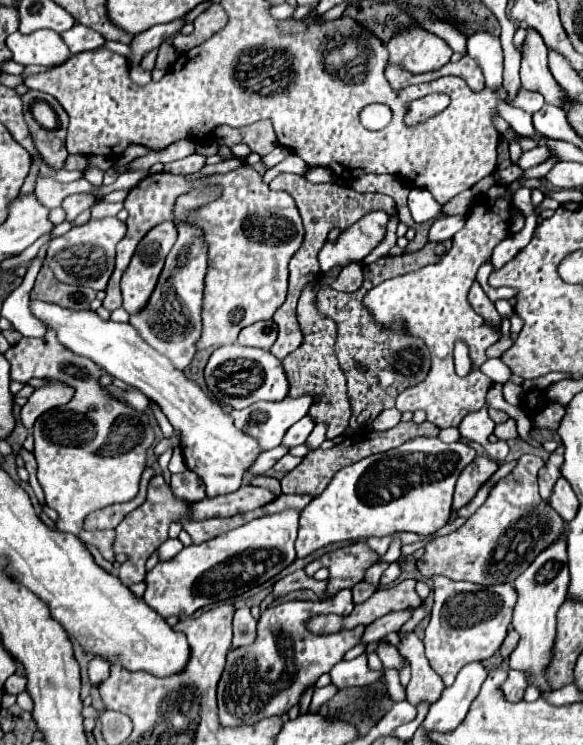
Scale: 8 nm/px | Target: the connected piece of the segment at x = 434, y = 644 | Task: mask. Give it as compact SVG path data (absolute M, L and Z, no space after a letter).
M444 576L434 578L434 608L426 628L426 658L446 686L454 684L456 674L466 664L484 662L500 648L512 620L514 602L516 590L512 584L478 586L472 582L454 582Z

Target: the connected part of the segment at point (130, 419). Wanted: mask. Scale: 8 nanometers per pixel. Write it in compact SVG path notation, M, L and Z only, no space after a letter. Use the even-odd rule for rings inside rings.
M50 328L44 338L22 338L18 344L10 346L6 360L11 366L11 380L24 385L33 378L74 378L70 380L76 388L74 398L66 406L42 414L32 430L38 482L44 490L46 506L58 512L58 528L62 532L78 534L90 512L132 500L138 494L148 448L154 444L154 428L148 412L130 408L106 390L100 384L102 368L96 362L90 362L90 358L82 358L66 346L60 346Z

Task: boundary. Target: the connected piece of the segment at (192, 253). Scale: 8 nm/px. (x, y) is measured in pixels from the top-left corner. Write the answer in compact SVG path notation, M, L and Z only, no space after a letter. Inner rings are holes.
M178 222L176 230L178 230L178 240L176 240L174 248L170 250L170 254L166 256L166 264L164 264L164 270L158 278L154 294L150 296L150 302L146 302L146 306L138 314L130 316L130 324L142 334L142 338L154 350L168 356L178 370L184 370L192 362L192 358L196 354L194 344L202 336L202 316L200 316L200 312L202 312L202 296L204 296L204 276L206 276L206 270L208 270L208 246L206 246L206 240L202 238L202 228L200 226L196 226L192 222Z

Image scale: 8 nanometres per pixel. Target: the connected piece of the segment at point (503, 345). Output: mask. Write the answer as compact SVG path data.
M504 335L486 350L486 355L488 358L500 358L500 356L502 356L502 354L512 346L512 344L513 340L510 335Z

